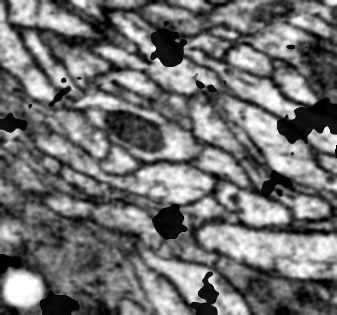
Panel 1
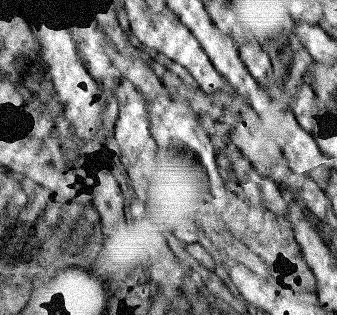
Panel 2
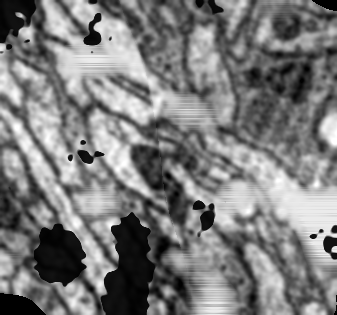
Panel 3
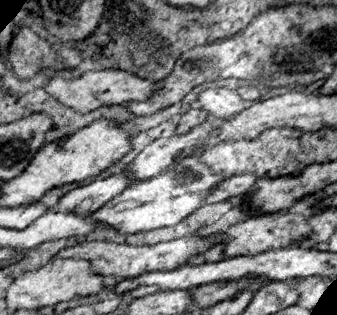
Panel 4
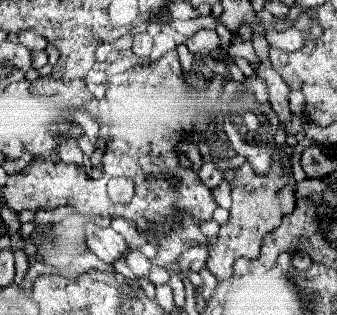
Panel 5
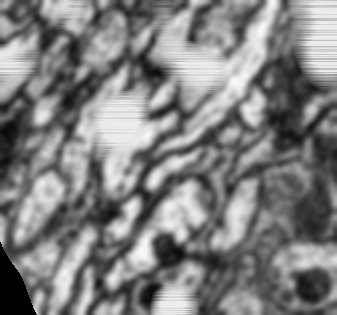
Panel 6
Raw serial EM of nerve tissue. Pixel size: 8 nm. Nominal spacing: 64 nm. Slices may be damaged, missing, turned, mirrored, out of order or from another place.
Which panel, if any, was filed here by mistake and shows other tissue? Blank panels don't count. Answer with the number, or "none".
5

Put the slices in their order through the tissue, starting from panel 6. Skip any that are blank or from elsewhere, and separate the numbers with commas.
6, 4, 3, 2, 1

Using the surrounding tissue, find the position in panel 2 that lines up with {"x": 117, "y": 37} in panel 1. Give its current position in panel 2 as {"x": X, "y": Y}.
{"x": 299, "y": 209}

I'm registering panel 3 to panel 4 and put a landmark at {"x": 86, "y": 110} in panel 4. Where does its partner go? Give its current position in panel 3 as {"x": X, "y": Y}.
{"x": 188, "y": 81}

